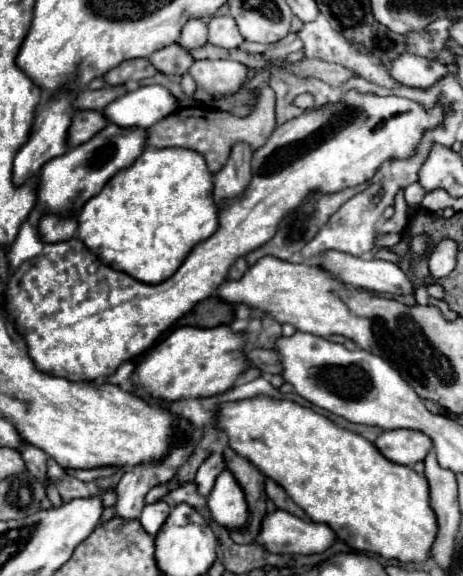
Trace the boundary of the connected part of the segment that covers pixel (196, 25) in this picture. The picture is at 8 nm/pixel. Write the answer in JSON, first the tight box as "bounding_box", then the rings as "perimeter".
{"bounding_box":[178,20,208,50],"perimeter":[[[188,20],[178,42],[188,50],[196,50],[206,44],[206,34],[208,34],[208,28],[204,20]]]}

